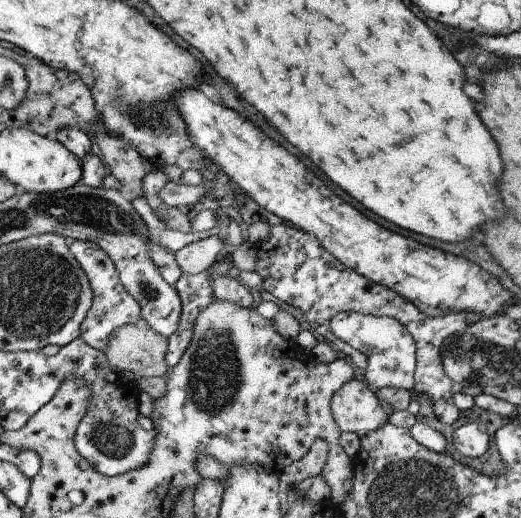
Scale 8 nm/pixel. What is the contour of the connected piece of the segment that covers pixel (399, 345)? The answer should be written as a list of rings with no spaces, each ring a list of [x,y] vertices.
[[[341,312],[333,318],[330,326],[337,337],[366,356],[365,379],[376,390],[392,387],[410,391],[415,386],[417,348],[413,336],[395,318]]]

